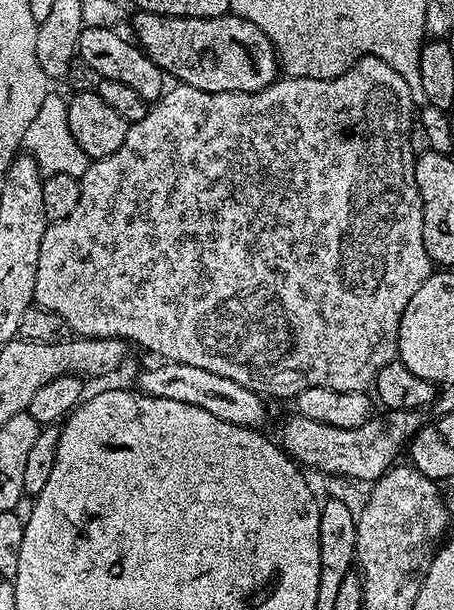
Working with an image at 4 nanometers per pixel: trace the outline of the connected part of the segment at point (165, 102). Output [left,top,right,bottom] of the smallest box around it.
[34,54,431,399]

